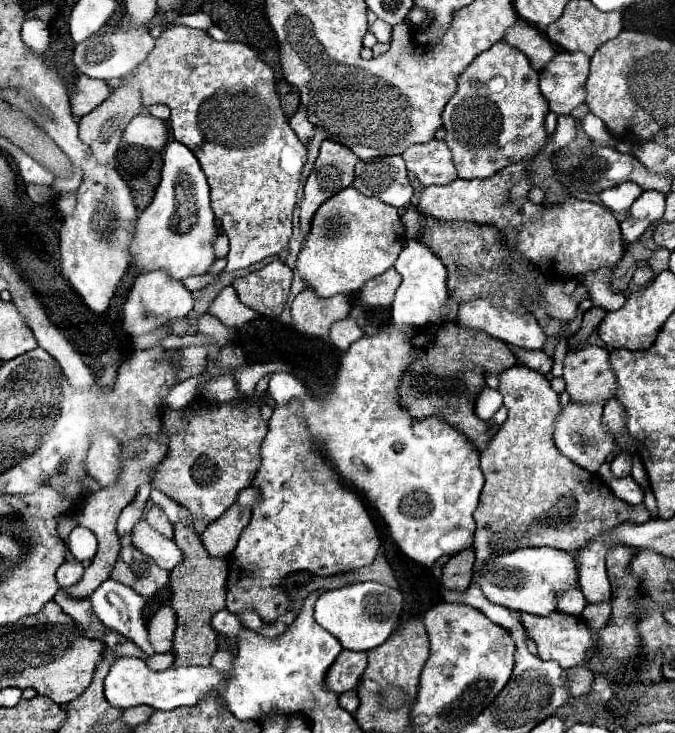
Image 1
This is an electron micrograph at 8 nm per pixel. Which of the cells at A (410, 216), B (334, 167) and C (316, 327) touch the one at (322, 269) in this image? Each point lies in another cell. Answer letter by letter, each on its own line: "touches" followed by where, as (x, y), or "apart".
A: touches (402, 225)
B: touches (319, 206)
C: touches (327, 297)

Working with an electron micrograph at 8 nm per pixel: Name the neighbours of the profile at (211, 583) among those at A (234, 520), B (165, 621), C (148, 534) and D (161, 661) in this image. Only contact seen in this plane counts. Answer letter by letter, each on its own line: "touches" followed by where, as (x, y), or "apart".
A: touches (208, 551)
B: touches (175, 628)
C: touches (181, 554)
D: touches (173, 659)

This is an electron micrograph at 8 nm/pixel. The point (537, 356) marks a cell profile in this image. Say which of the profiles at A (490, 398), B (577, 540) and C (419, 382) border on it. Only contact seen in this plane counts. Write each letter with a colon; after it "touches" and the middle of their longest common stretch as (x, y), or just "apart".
A: apart
B: touches (531, 368)
C: touches (512, 353)

